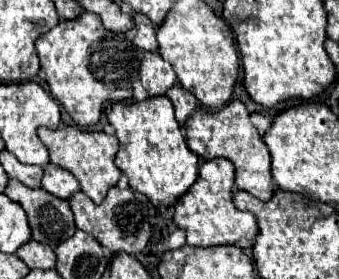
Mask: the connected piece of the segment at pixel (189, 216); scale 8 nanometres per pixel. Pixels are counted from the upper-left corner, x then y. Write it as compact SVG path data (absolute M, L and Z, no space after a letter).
M214 158L202 164L198 180L190 190L174 204L174 222L186 230L190 246L222 246L238 244L240 240L254 240L258 236L256 216L242 212L232 202L234 192L234 166L226 158Z

